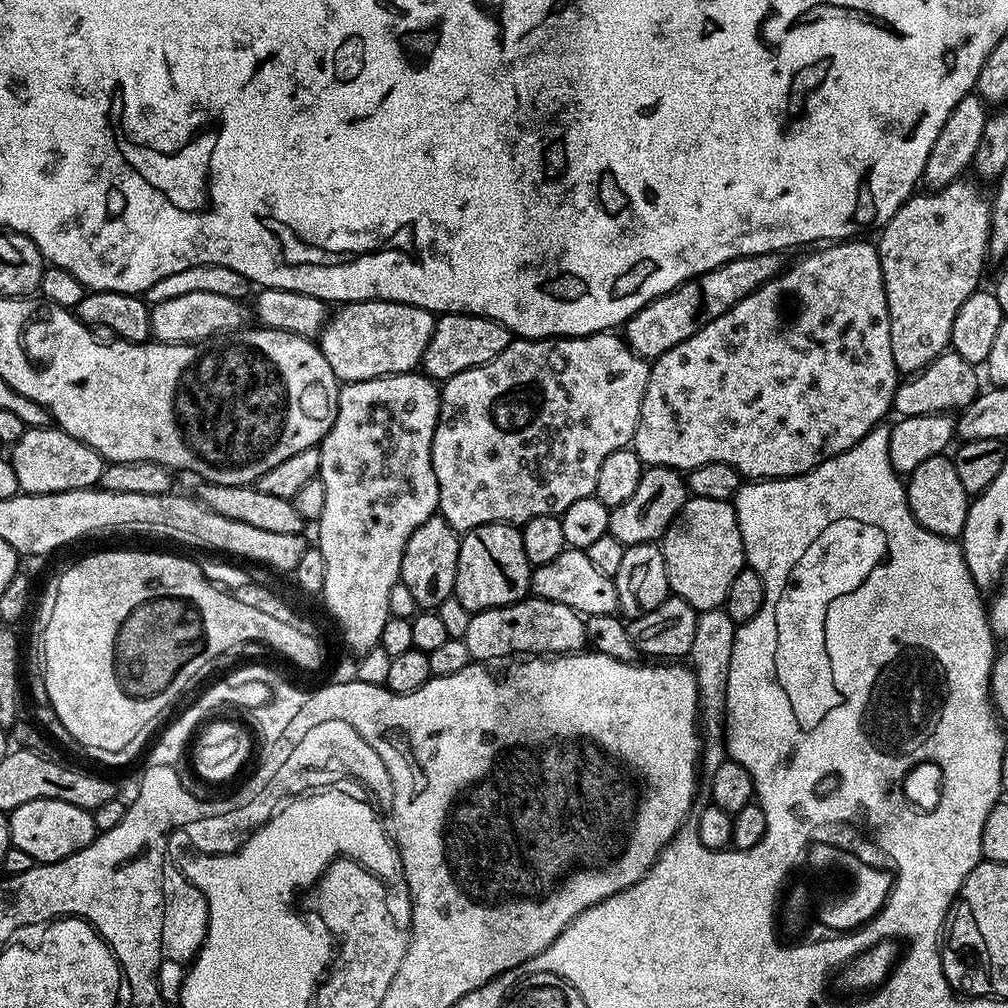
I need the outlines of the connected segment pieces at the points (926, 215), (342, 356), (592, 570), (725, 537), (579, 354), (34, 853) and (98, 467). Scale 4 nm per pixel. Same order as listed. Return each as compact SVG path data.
M961 178L944 188L925 191L925 196L909 196L879 233L878 251L890 310L890 348L897 373L904 376L919 372L949 347L954 318L958 318L962 302L966 302L966 298L970 298L970 294L981 287L984 260L989 259L992 205L989 197L980 193L979 183L967 184L966 181Z
M354 300L331 313L318 337L318 347L337 381L353 384L359 380L373 380L383 376L396 376L399 372L411 372L423 361L424 351L430 342L437 317L425 308L413 304L399 304L389 300Z
M565 547L564 552L558 554L558 558L554 558L554 562L535 565L532 570L530 592L533 597L541 600L570 606L570 610L579 612L585 618L598 614L613 614L618 609L615 579L601 574L579 548Z
M689 498L674 518L672 525L664 532L662 547L671 595L681 596L697 613L721 607L726 594L730 591L730 582L734 582L734 577L746 566L744 543L735 507L729 502L714 502L714 498Z
M611 331L595 332L592 336L573 336L571 338L545 338L543 340L516 338L513 339L512 343L506 346L506 350L502 350L502 354L490 358L490 362L486 362L482 366L474 366L470 370L462 370L462 374L454 374L449 380L443 381L442 387L440 388L440 413L436 419L436 429L434 430L434 438L432 439L432 469L434 470L434 478L438 478L438 498L440 499L439 515L443 516L445 522L447 522L456 533L463 534L483 524L511 524L513 526L522 526L530 518L559 516L560 513L565 512L567 508L574 506L574 502L578 502L578 498L586 498L587 496L593 495L596 491L598 470L602 467L602 462L606 462L606 458L608 455L614 454L614 450L622 450L623 448L629 447L632 443L634 434L638 430L638 418L642 410L642 398L646 394L646 386L649 382L649 361L645 359L645 357L639 356L636 352L633 352L619 335L613 334Z
M35 800L12 809L8 816L12 847L30 854L36 864L58 862L86 846L90 846L98 833L92 812L61 800Z
M55 426L42 428L25 427L22 438L11 445L10 459L18 486L24 494L54 494L79 488L95 488L104 475L106 461L89 444L66 434Z

